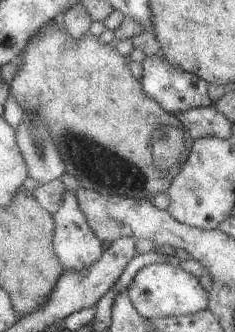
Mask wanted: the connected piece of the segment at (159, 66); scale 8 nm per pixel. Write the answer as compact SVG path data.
M154 51L152 55L151 53L146 54L141 63L143 64L143 76L139 81L142 84L143 91L154 98L168 114L177 115L180 112L192 110L192 108L213 106L213 101L208 97L209 82L170 64L170 61L166 60L162 53L158 56L154 54Z

